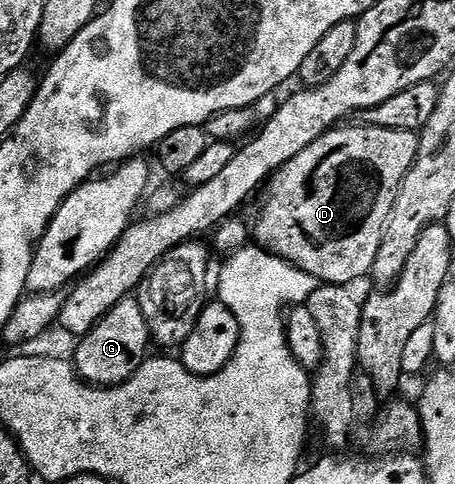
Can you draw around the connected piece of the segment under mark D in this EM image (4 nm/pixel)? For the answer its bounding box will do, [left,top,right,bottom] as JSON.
[254,124,420,286]

